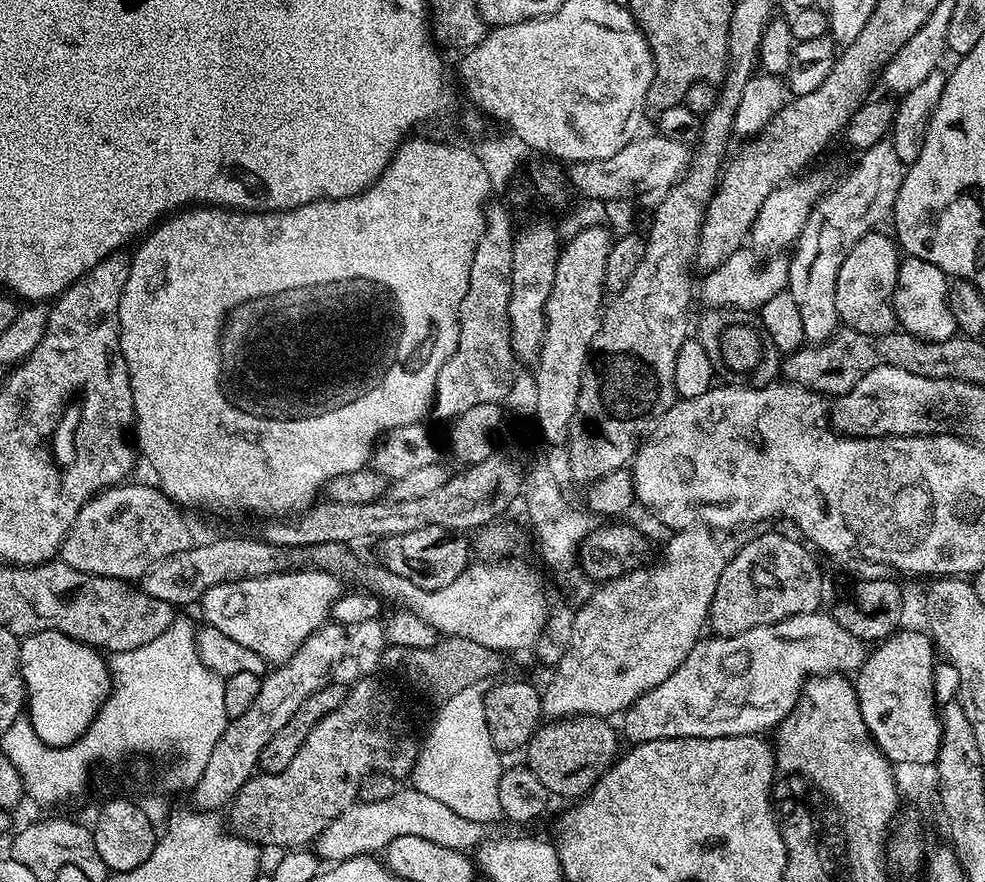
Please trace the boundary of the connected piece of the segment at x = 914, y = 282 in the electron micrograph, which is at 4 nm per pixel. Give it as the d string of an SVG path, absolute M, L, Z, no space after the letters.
M905 255L900 261L897 286L891 303L892 311L896 314L897 325L903 331L930 342L946 342L951 336L957 335L954 314L950 314L949 283L949 277L938 266L922 258Z

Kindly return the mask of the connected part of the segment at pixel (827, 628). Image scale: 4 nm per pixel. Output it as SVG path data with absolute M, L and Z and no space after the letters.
M827 611L798 614L773 625L758 626L734 637L709 635L702 638L686 654L686 658L664 682L637 697L623 713L622 736L632 744L654 742L666 738L722 738L754 736L775 729L794 710L811 676L833 677L860 671L869 649L865 641L854 638Z

